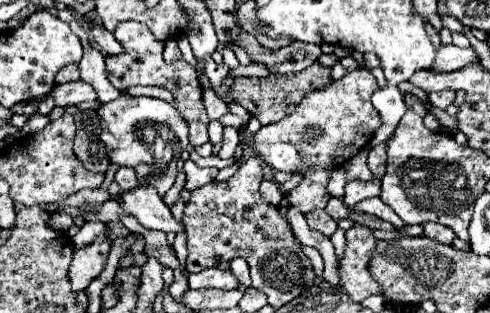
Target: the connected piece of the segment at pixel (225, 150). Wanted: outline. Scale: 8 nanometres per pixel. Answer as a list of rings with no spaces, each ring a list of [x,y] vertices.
[[[225,128],[223,146],[221,146],[219,158],[233,158],[237,144],[239,144],[239,132],[237,132],[237,128]]]

